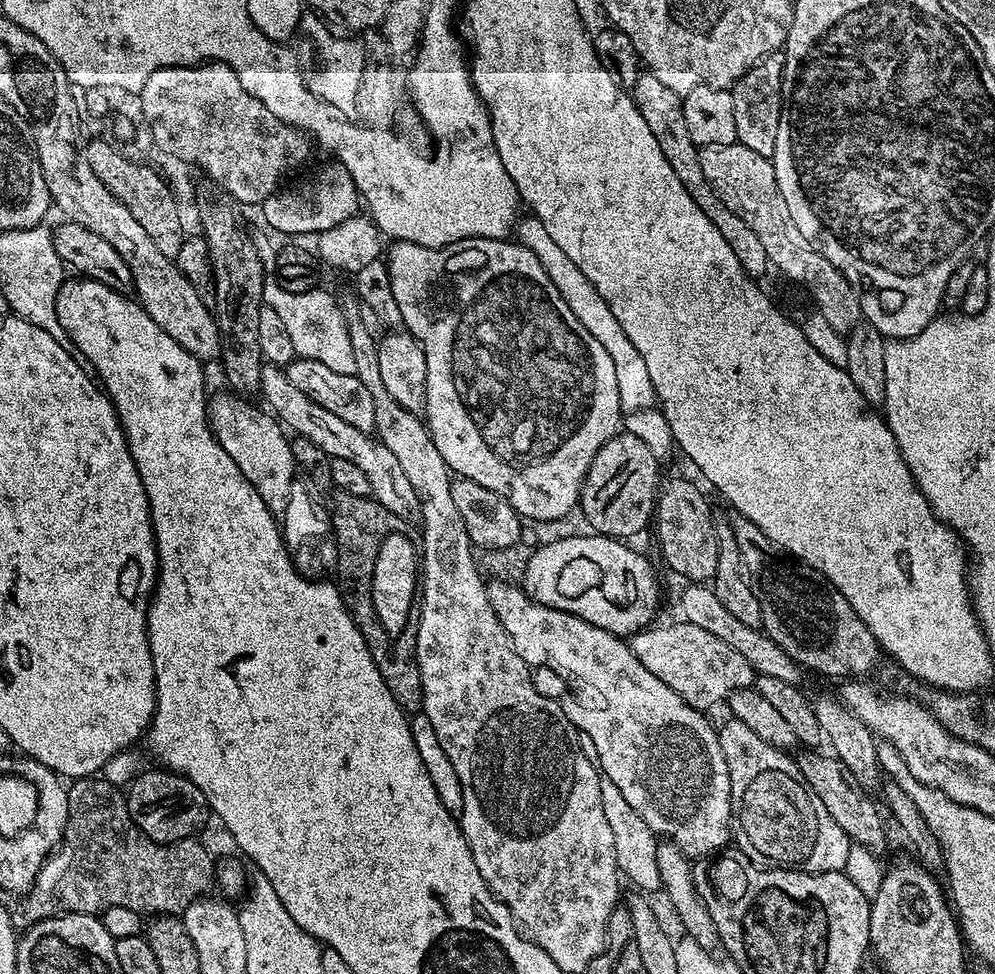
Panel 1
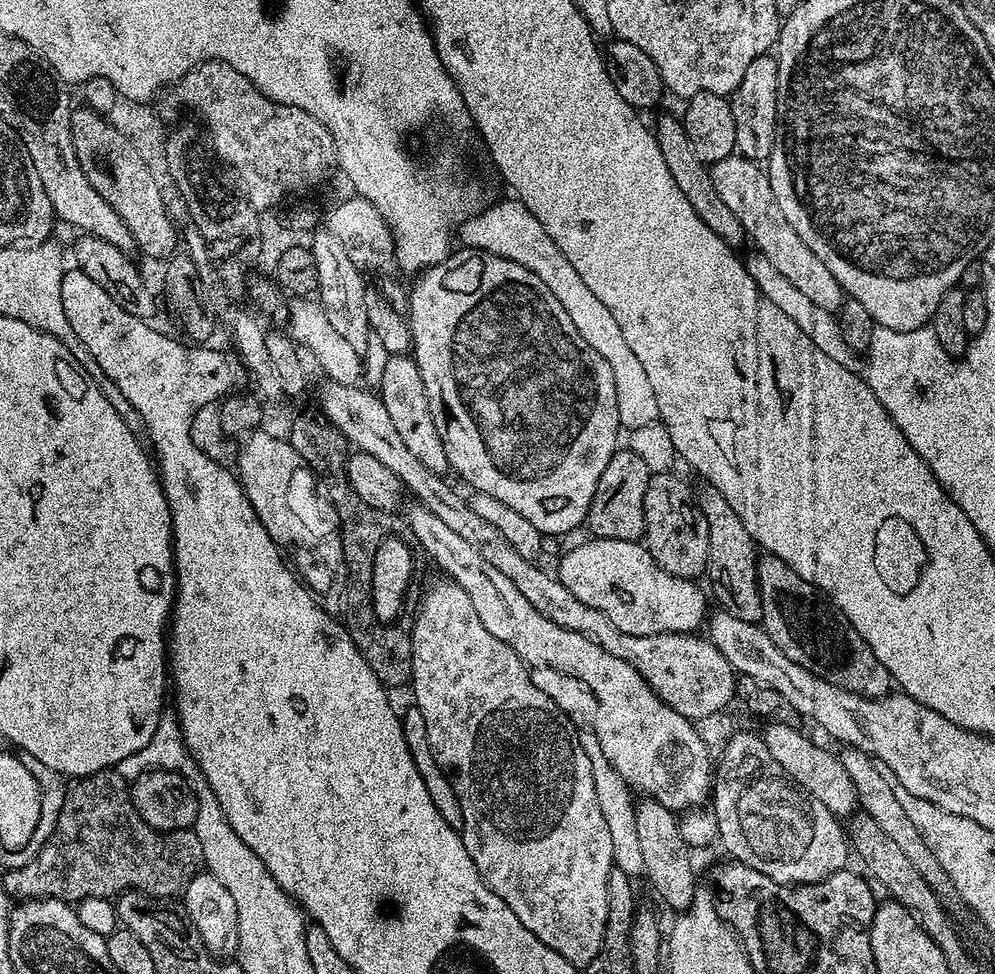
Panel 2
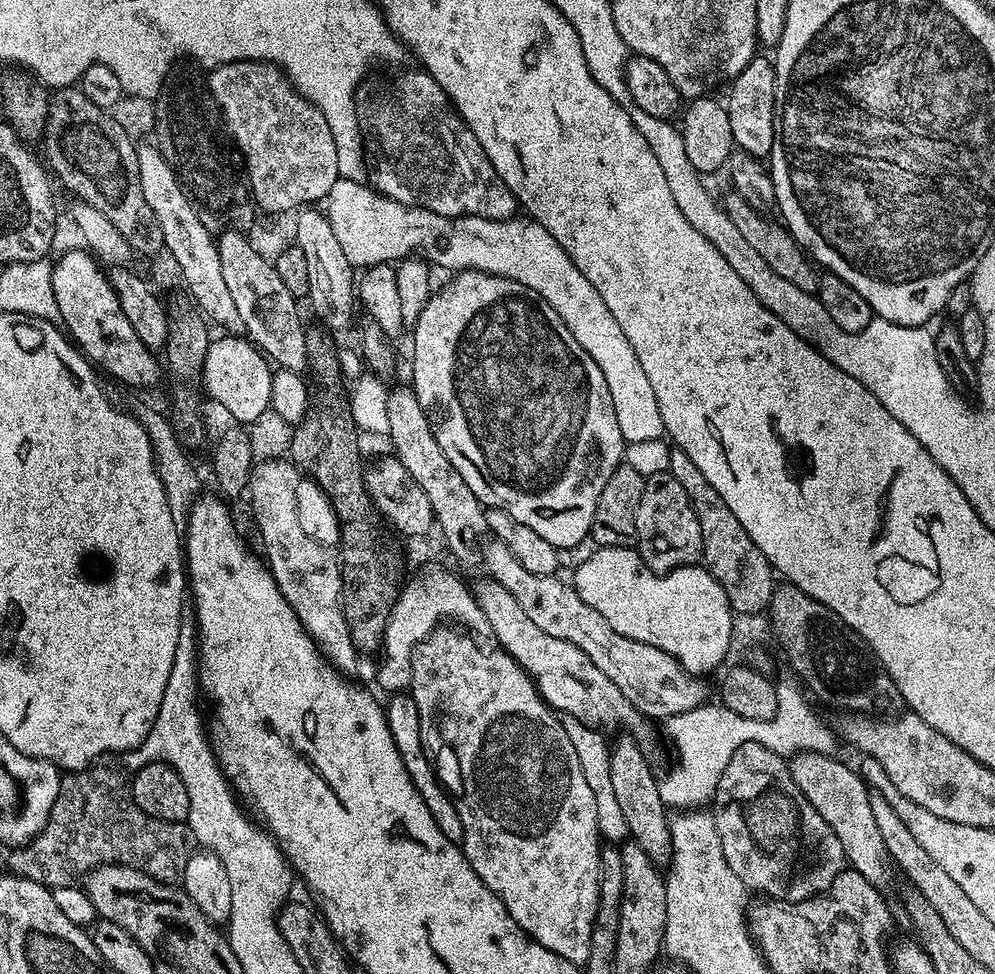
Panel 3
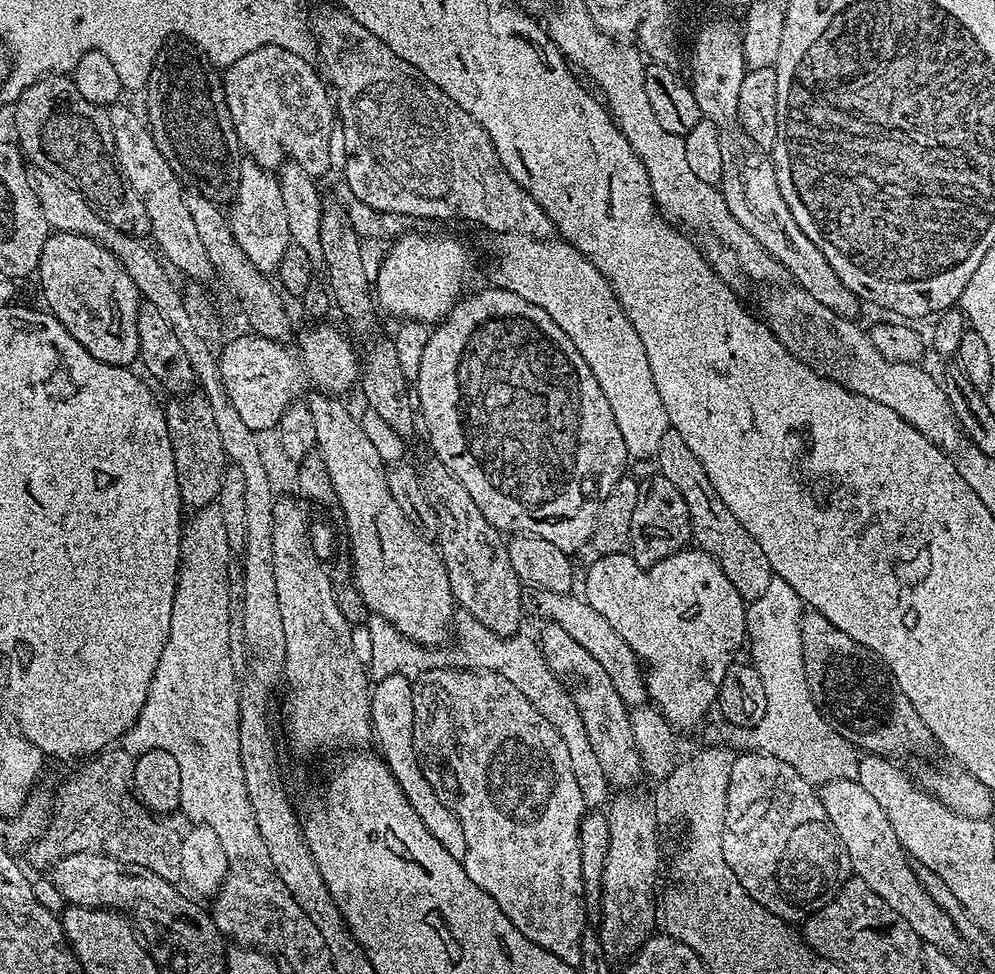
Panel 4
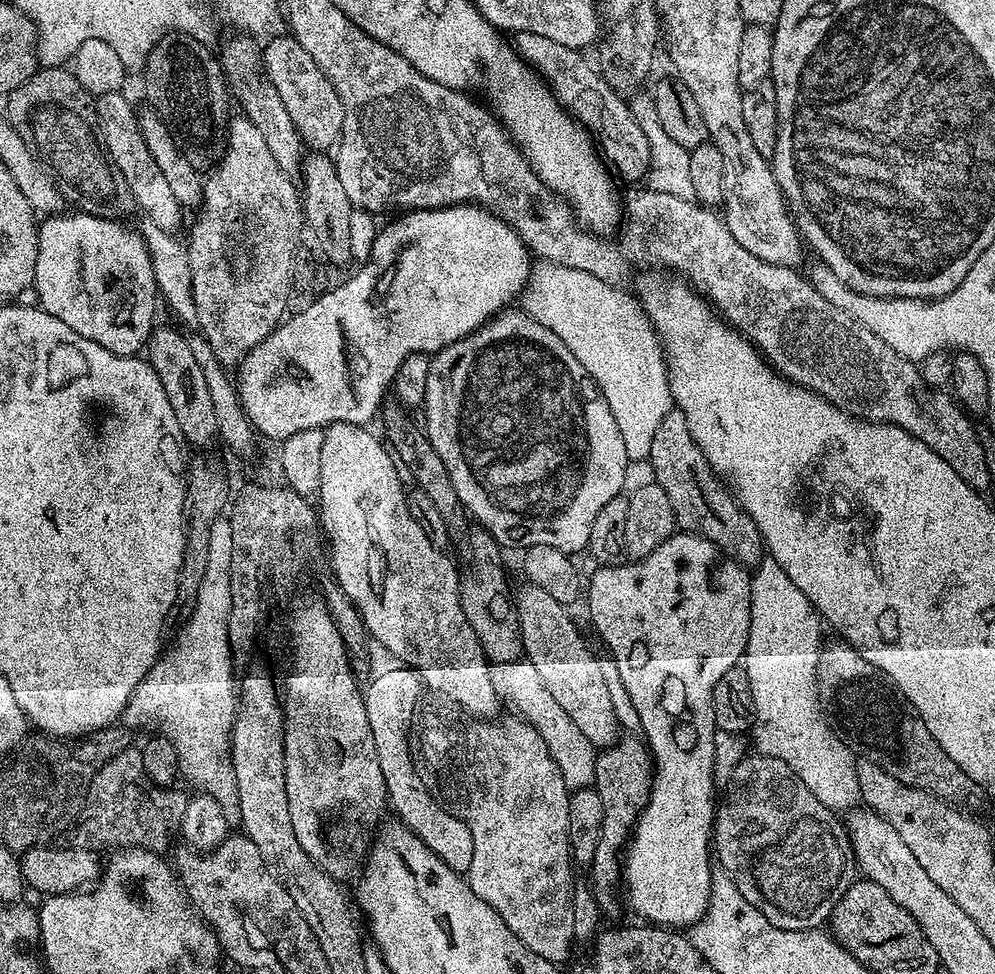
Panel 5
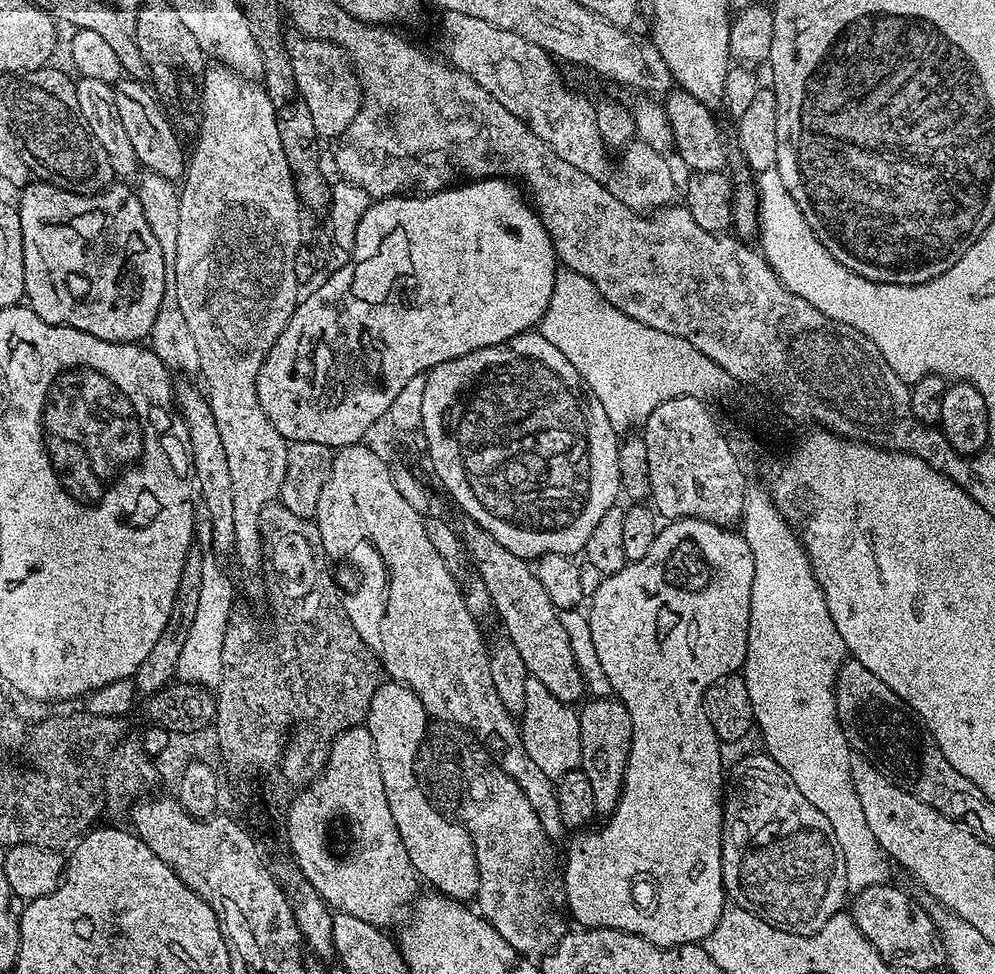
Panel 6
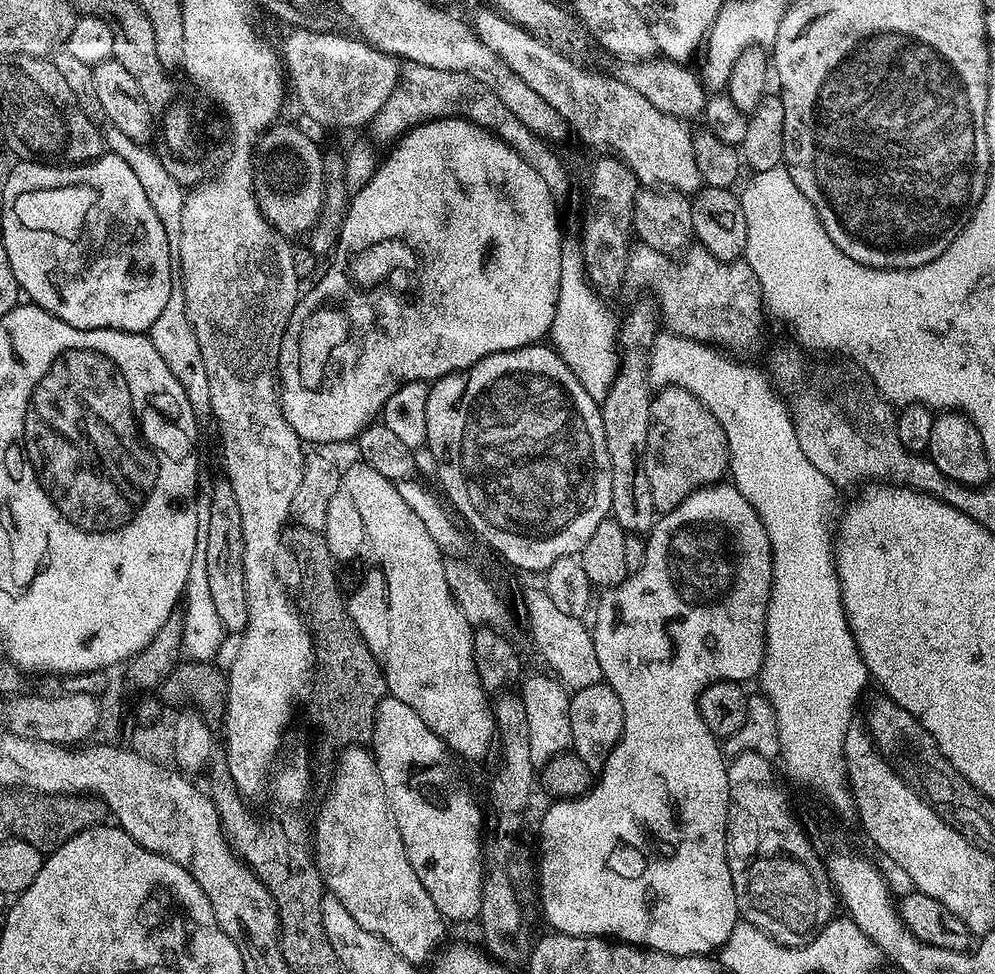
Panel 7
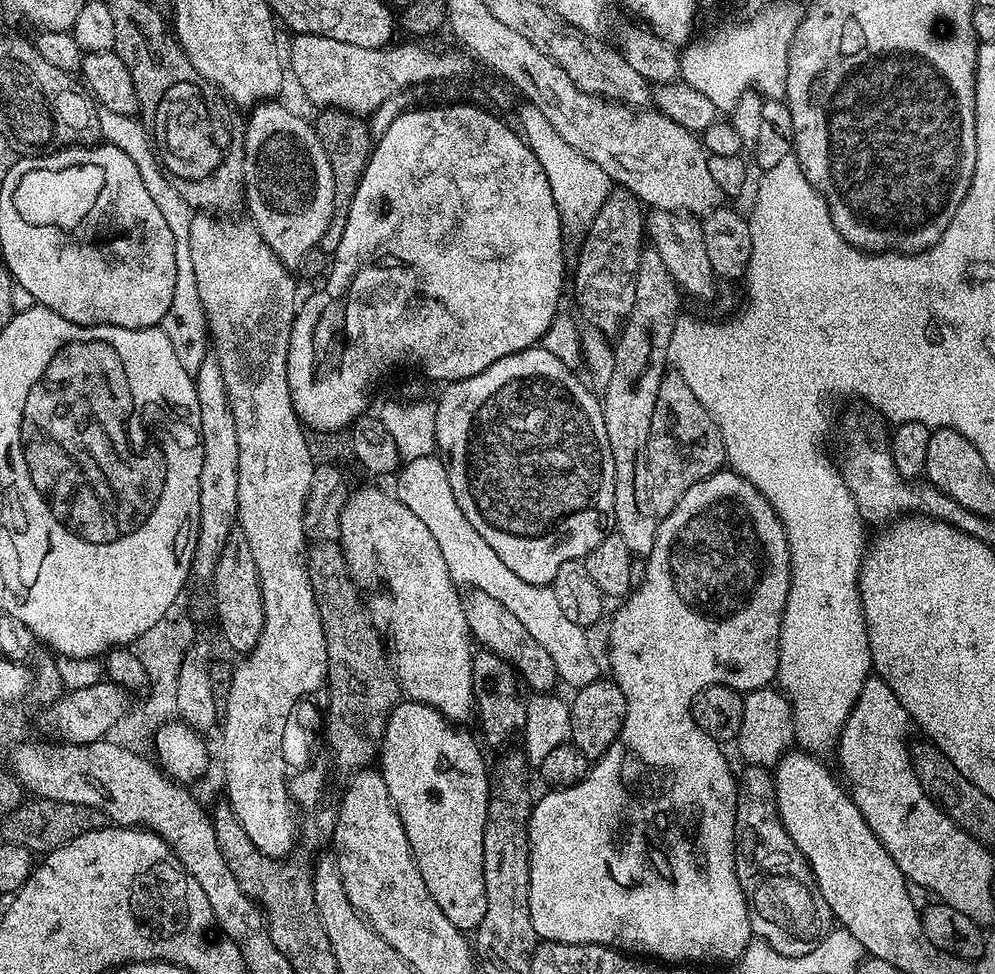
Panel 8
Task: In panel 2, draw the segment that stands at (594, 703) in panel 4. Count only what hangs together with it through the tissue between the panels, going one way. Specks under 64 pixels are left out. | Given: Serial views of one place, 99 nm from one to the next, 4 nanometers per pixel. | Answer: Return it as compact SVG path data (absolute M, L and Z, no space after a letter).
M640 798L635 801L634 830L638 830L638 846L642 853L643 875L648 876L654 891L664 904L675 910L686 910L698 898L696 872L692 869L692 856L688 843L682 838L677 813L656 800Z

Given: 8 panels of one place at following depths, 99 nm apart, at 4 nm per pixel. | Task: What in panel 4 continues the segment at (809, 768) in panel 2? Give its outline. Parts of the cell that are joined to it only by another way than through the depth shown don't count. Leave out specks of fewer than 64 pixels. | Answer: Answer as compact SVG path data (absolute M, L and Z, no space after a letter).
M855 779L827 780L819 785L818 795L822 810L826 810L826 818L830 818L830 826L838 830L838 838L842 838L842 846L846 846L851 875L866 882L866 886L870 886L870 890L874 890L874 894L886 902L886 906L891 906L900 917L906 918L910 930L914 930L924 944L936 946L953 958L962 957L960 955L966 951L964 937L956 929L954 921L918 882L913 861L900 844L898 834L894 834L894 826L890 826L886 810L878 806L878 801L866 791L866 786Z

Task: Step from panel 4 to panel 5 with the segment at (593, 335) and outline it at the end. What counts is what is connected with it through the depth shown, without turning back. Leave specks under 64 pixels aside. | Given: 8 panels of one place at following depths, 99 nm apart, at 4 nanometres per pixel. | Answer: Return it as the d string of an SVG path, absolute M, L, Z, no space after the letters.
M540 262L528 277L522 308L534 322L558 334L562 346L582 362L586 374L590 374L606 398L614 422L618 422L629 461L644 462L662 418L673 411L674 405L664 348L637 297L624 290L594 278L594 274L570 270L570 266Z

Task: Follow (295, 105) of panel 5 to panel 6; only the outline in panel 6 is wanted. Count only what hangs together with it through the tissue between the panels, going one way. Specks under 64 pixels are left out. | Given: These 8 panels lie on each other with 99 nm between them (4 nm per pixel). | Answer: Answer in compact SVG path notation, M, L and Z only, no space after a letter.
M295 30L285 35L284 46L297 80L297 90L314 118L317 133L321 137L343 137L350 122L354 122L354 114L358 114L362 99L360 79L348 63L348 57L338 45L329 40L315 40Z

